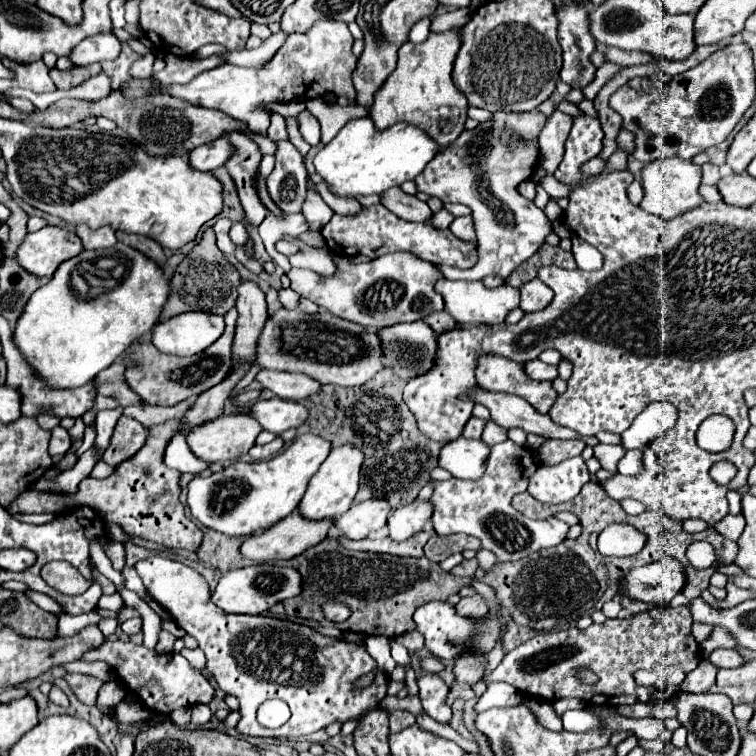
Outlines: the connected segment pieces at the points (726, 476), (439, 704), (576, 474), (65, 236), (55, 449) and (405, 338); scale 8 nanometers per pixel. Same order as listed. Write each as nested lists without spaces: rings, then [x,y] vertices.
[[[722,460],[715,463],[709,473],[717,483],[725,485],[736,475],[737,468],[732,463]]]
[[[424,675],[418,679],[418,687],[420,687],[420,701],[424,711],[442,723],[450,721],[450,707],[446,705],[446,695],[448,695],[448,685],[444,683],[444,679],[440,675]]]
[[[572,457],[558,465],[540,465],[528,481],[528,493],[540,503],[552,505],[574,499],[590,481],[590,473],[582,457]]]
[[[46,225],[36,233],[28,233],[18,247],[18,263],[36,277],[52,277],[58,265],[82,251],[80,237],[62,227]]]
[[[56,427],[52,431],[52,439],[50,439],[50,455],[64,455],[68,449],[70,449],[72,441],[70,441],[70,435],[66,429],[62,427]]]
[[[412,321],[412,323],[398,323],[392,327],[382,327],[376,331],[380,337],[380,345],[386,357],[386,365],[392,367],[392,371],[404,379],[410,381],[416,375],[428,373],[436,365],[436,333],[430,325],[424,321]]]

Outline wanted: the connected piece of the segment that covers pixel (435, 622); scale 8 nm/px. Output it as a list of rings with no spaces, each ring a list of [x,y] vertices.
[[[430,601],[424,607],[416,609],[414,623],[416,623],[416,631],[420,631],[424,635],[428,651],[432,655],[436,655],[438,659],[452,661],[458,653],[464,653],[468,647],[476,647],[478,651],[488,653],[494,647],[494,643],[500,639],[502,631],[506,629],[508,615],[502,613],[502,621],[494,619],[492,615],[488,615],[488,619],[484,619],[482,625],[476,625],[476,621],[472,621],[472,619],[464,619],[464,617],[456,615],[456,609],[450,603],[446,603],[446,601]]]

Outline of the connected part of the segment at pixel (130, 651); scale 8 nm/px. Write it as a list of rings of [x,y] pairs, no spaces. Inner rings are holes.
[[[102,643],[100,647],[84,653],[82,661],[108,663],[116,671],[118,679],[126,681],[126,689],[136,695],[136,699],[154,715],[170,715],[174,709],[192,707],[194,703],[210,703],[214,697],[214,689],[206,677],[200,671],[192,669],[190,663],[176,653],[156,653],[154,649],[126,643],[126,659],[122,659],[110,651],[110,643]]]

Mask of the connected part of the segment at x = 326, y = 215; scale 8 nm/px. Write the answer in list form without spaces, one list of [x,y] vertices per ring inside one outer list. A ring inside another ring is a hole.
[[[310,179],[308,180],[308,195],[304,201],[304,207],[302,207],[302,213],[306,215],[306,219],[310,221],[310,229],[312,231],[320,231],[334,215],[334,211],[316,195],[316,193],[310,193]]]

